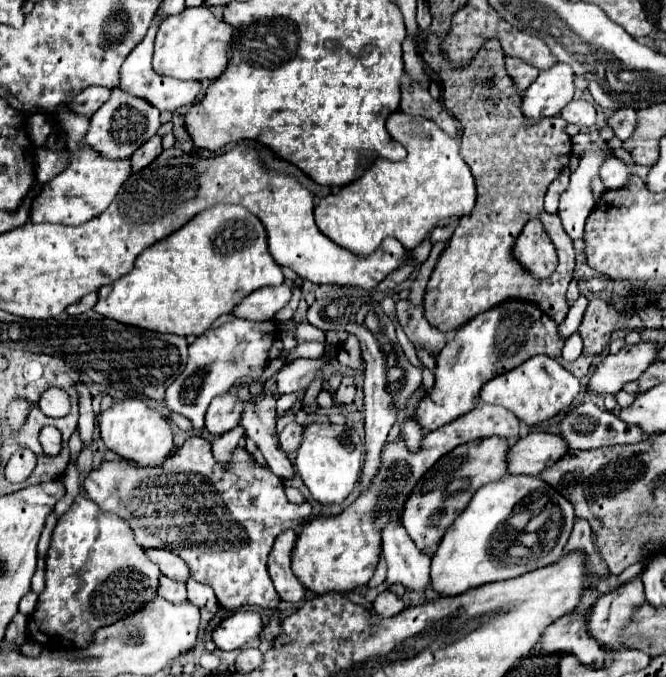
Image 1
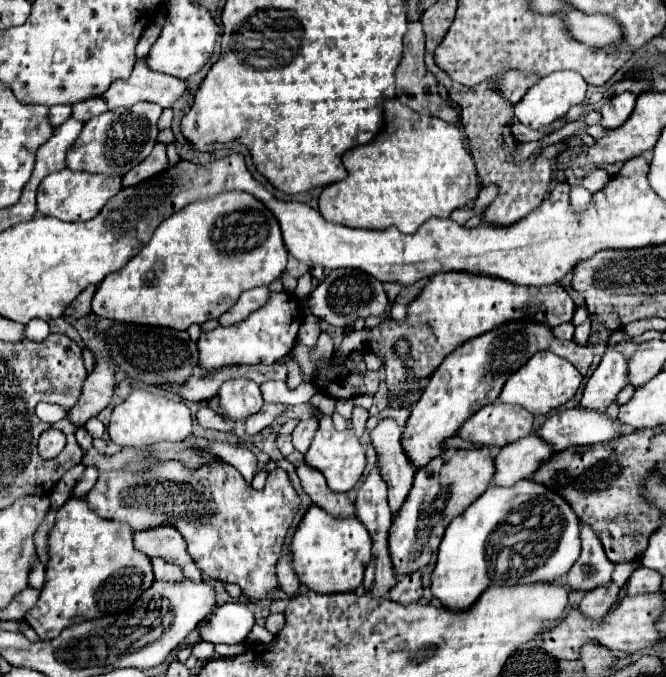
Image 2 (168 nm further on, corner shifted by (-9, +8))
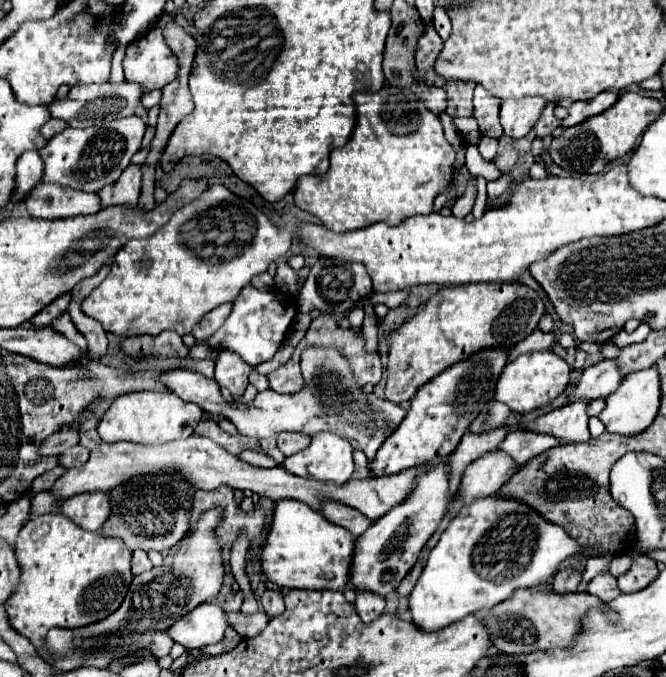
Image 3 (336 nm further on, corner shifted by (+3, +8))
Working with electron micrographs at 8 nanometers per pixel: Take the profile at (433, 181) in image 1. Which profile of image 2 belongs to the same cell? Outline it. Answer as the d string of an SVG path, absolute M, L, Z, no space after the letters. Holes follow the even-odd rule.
M398 99L384 103L384 129L368 145L352 147L342 155L348 171L344 181L326 185L318 197L320 213L326 221L356 229L398 227L402 233L414 233L430 217L450 217L454 209L466 207L478 197L478 173L470 153L464 147L462 133L456 125L434 115L420 115Z

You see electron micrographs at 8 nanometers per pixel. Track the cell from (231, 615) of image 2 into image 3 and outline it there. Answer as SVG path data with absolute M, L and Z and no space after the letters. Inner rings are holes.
M202 603L200 607L184 615L184 619L176 621L168 629L168 635L176 643L184 645L186 649L194 649L194 647L206 647L212 643L220 643L228 627L230 625L228 625L226 613L220 605Z

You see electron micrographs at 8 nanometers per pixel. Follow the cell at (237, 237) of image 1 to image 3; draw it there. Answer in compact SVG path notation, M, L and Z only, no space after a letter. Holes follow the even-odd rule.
M210 185L198 199L180 207L172 219L148 239L128 241L114 257L106 279L84 299L82 311L100 321L104 331L114 335L158 335L164 329L174 329L188 335L192 327L214 307L234 301L252 277L264 273L270 263L290 249L290 233L274 227L264 213L250 201L234 195L224 185Z

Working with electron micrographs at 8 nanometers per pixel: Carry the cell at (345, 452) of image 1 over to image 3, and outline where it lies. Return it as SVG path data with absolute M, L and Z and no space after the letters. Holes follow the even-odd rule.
M336 433L314 435L310 447L292 457L284 459L284 469L298 477L308 477L324 483L344 485L350 481L354 463L352 463L352 445L348 439Z

